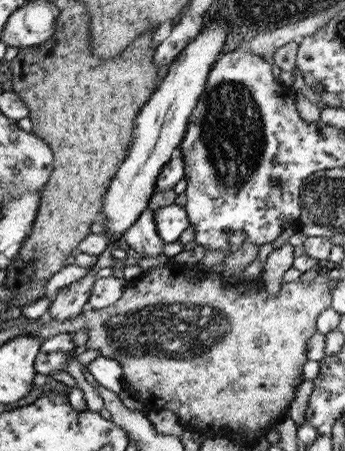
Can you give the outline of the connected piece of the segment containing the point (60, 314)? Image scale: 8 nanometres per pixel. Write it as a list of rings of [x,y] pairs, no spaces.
[[[88,272],[79,281],[61,289],[50,304],[47,316],[63,323],[81,315],[81,311],[88,307],[95,280],[95,273]]]

